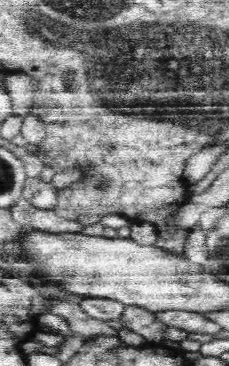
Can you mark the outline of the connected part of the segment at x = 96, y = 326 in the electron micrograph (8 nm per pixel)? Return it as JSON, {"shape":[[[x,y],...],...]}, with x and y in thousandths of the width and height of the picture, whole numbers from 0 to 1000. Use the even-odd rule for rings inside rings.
{"shape":[[[253,831],[231,836],[223,858],[266,858],[301,874],[314,902],[306,913],[389,918],[511,918],[511,902],[485,896],[467,880],[419,874],[376,858],[349,831]]]}

